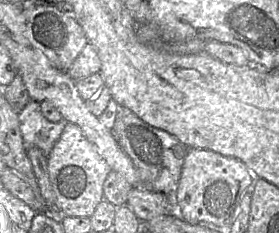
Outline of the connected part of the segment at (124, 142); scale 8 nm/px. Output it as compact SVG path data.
M117 106L111 133L133 162L146 188L151 188L154 192L163 195L174 193L188 149L184 144L167 131L146 123L124 106Z

